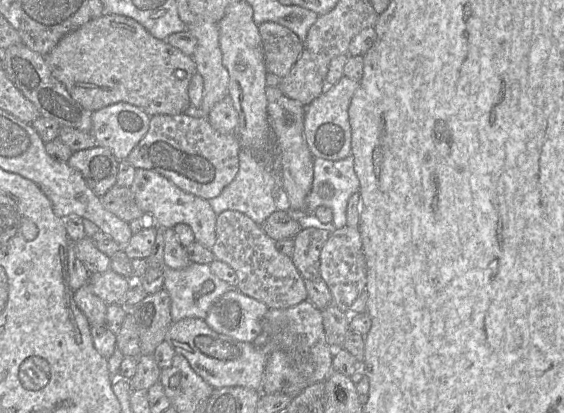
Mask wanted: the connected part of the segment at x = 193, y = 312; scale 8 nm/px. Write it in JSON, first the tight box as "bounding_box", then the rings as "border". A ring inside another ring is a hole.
{"bounding_box":[163,262,237,322],"border":[[[192,262],[183,269],[173,269],[164,267],[163,288],[168,292],[171,299],[171,317],[173,322],[184,318],[205,319],[211,306],[226,292],[237,289],[236,286],[219,279],[210,269],[209,264],[200,264]],[[206,281],[212,281],[214,290],[200,295],[203,284]]]}

